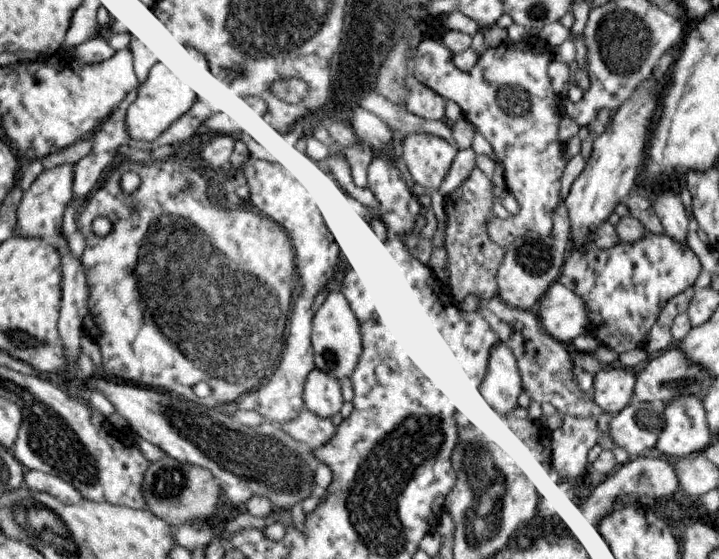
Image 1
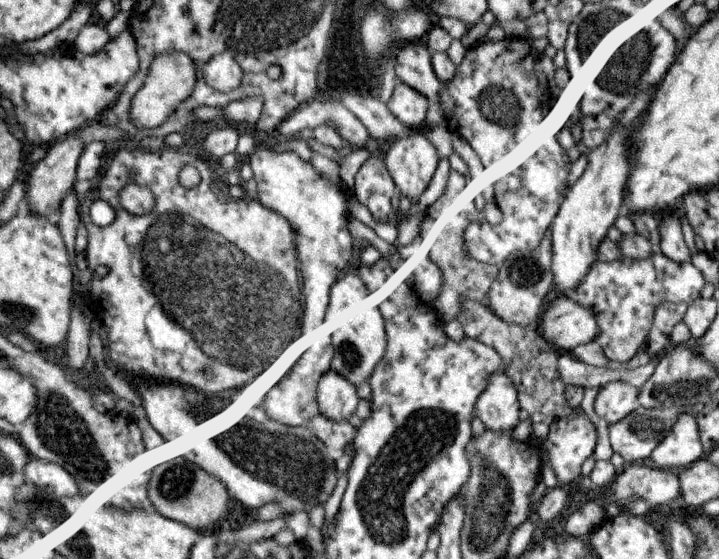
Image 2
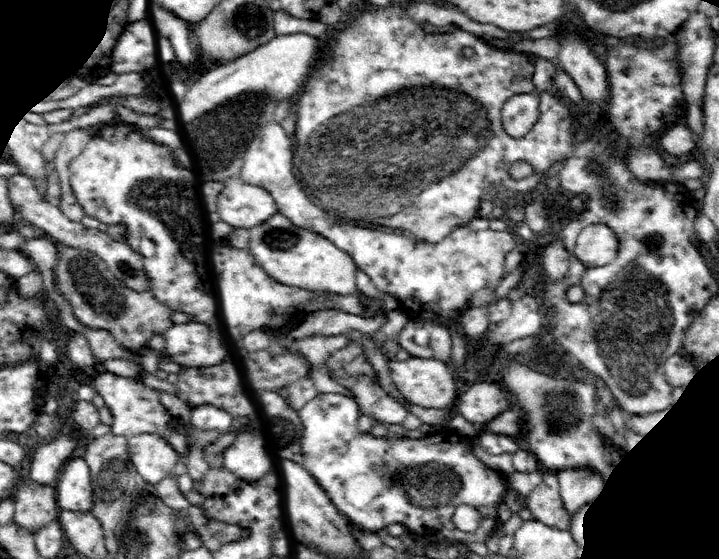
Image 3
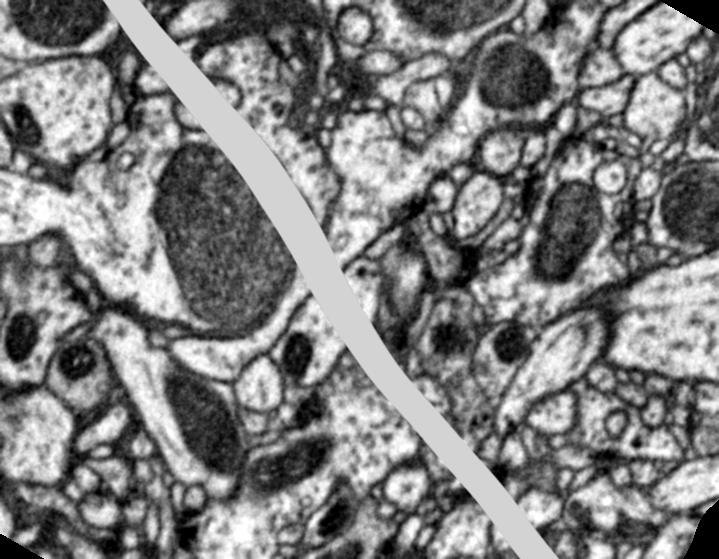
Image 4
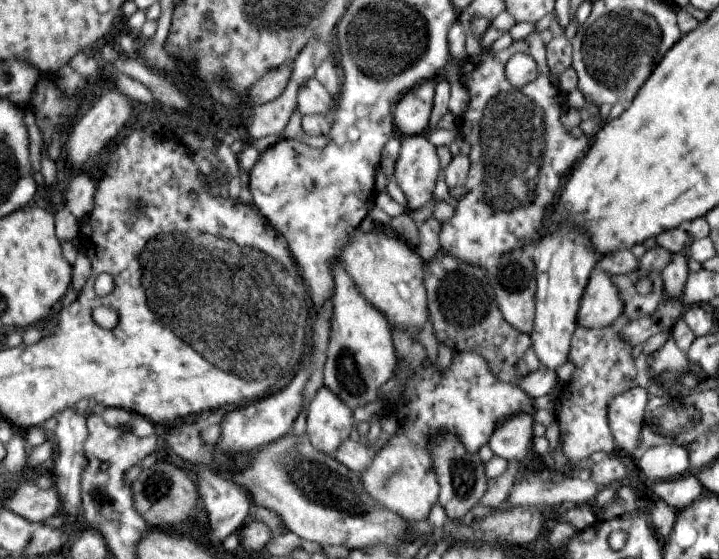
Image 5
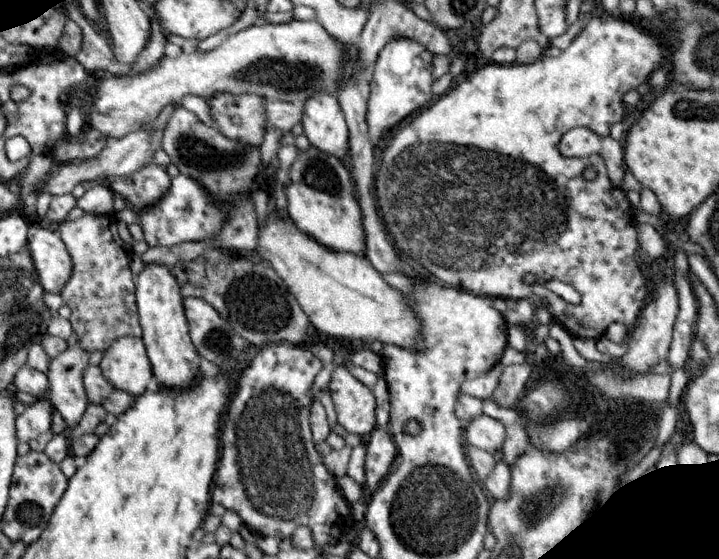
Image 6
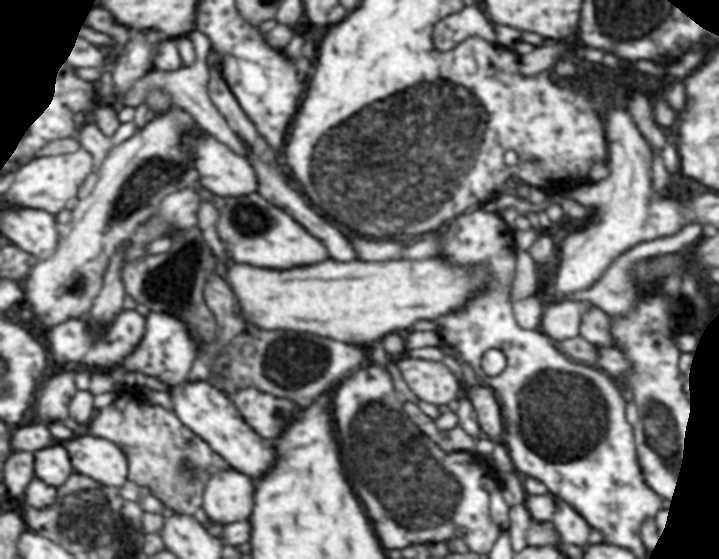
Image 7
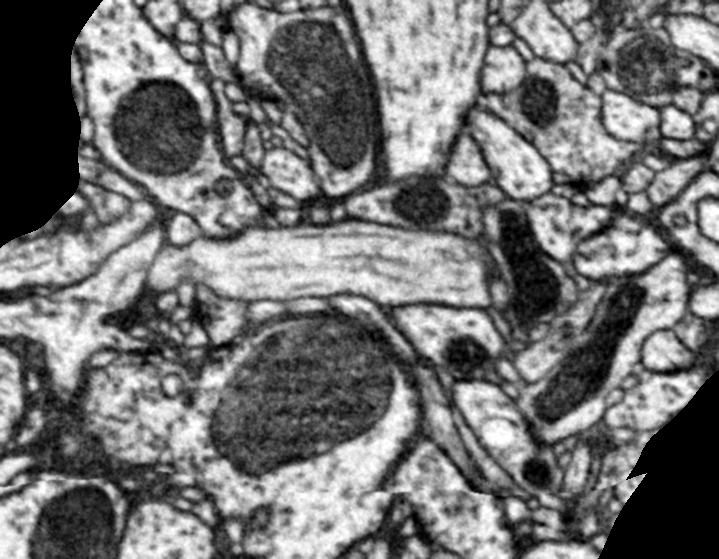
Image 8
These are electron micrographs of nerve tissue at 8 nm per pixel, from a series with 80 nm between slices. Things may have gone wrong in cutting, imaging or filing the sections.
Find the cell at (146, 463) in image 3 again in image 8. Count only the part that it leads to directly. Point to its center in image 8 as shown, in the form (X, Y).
(626, 119)

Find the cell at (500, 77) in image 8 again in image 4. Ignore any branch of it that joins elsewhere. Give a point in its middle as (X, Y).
(552, 416)

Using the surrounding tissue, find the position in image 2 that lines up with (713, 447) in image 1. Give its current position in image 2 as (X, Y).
(708, 454)

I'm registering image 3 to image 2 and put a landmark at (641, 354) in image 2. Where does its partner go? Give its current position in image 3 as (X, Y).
(189, 497)

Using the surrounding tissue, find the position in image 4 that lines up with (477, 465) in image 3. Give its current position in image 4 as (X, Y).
(559, 164)

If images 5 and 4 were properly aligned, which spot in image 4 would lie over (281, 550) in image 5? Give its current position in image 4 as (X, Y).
(146, 482)

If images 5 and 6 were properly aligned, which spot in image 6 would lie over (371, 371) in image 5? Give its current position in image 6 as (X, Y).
(311, 201)

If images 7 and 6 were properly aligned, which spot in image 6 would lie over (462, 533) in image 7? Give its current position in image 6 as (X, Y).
(283, 542)

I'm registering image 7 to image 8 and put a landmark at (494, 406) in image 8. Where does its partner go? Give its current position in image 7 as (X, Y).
(204, 166)

